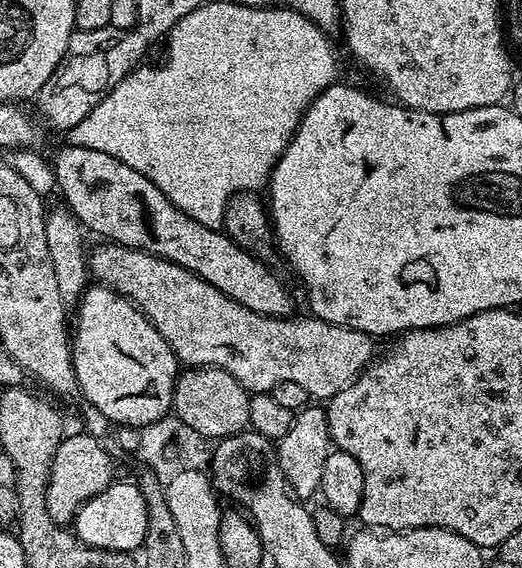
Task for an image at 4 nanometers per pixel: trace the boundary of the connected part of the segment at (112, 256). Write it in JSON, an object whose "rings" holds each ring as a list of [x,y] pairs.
{"rings":[[[110,242],[100,243],[100,248],[90,249],[89,252],[89,272],[92,277],[95,276],[100,285],[105,288],[112,288],[119,296],[130,300],[136,308],[140,308],[149,318],[149,322],[161,334],[161,338],[165,338],[165,342],[169,342],[169,346],[173,350],[175,359],[184,365],[193,368],[220,368],[225,370],[225,374],[233,374],[233,378],[237,378],[237,382],[241,382],[241,386],[252,394],[267,394],[273,386],[277,386],[277,382],[297,382],[297,386],[303,387],[307,391],[308,397],[319,399],[319,402],[332,400],[338,392],[348,388],[353,381],[359,377],[363,369],[371,363],[376,355],[376,341],[367,333],[361,330],[353,330],[346,324],[327,324],[318,318],[310,318],[311,320],[295,320],[296,318],[288,318],[285,316],[266,316],[265,314],[257,314],[253,310],[249,310],[249,306],[241,306],[241,302],[233,302],[233,298],[229,298],[221,290],[217,290],[217,286],[213,286],[209,282],[205,282],[197,274],[193,274],[189,270],[185,270],[181,266],[177,266],[173,262],[161,259],[160,256],[154,256],[151,252],[143,252],[139,248],[123,248],[119,244]]]}

